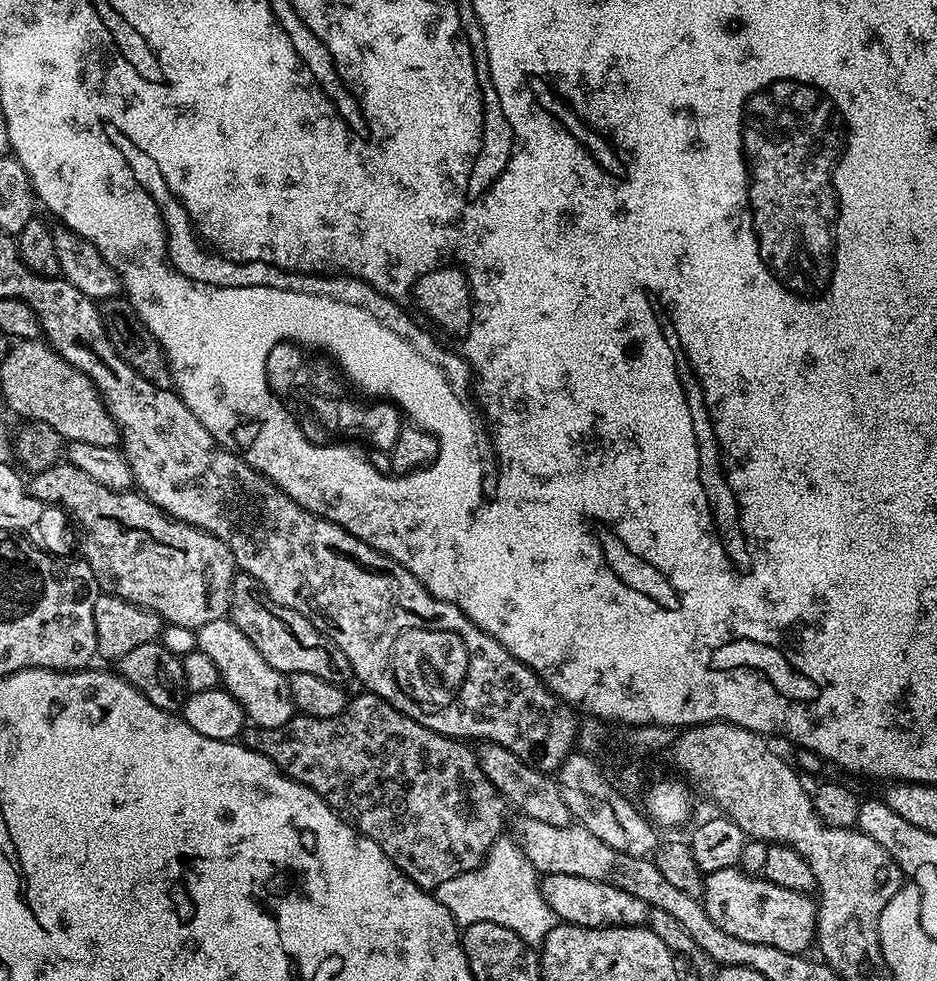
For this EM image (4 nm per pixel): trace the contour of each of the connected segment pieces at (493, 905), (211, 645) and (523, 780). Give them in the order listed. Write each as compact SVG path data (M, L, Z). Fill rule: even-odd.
M500 835L494 846L490 846L485 860L468 872L468 920L498 922L498 926L514 930L522 942L533 946L543 944L546 934L550 934L558 921L550 906L546 906L546 898L542 898L541 879L541 873L536 871L519 843L511 835Z
M225 618L206 622L206 626L195 629L196 647L207 654L218 666L220 683L224 691L229 692L244 708L244 715L257 728L273 728L282 726L294 715L290 686L285 673L274 670L258 650L254 650L254 642L234 626L231 619Z
M481 743L478 755L486 778L490 778L490 782L504 795L505 801L511 807L513 804L517 808L517 813L534 818L538 822L550 822L550 826L566 826L573 823L570 810L562 798L560 785L549 773L526 766L520 761L518 754L497 744Z

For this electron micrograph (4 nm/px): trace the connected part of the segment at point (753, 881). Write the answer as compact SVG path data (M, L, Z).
M737 866L726 870L714 870L705 875L702 903L706 914L710 914L710 918L721 930L726 930L726 934L734 934L734 938L742 938L742 942L778 946L778 950L797 954L807 953L809 951L807 948L813 947L816 938L818 904L809 893L774 886L774 882L764 879L763 875L745 872L743 868Z

